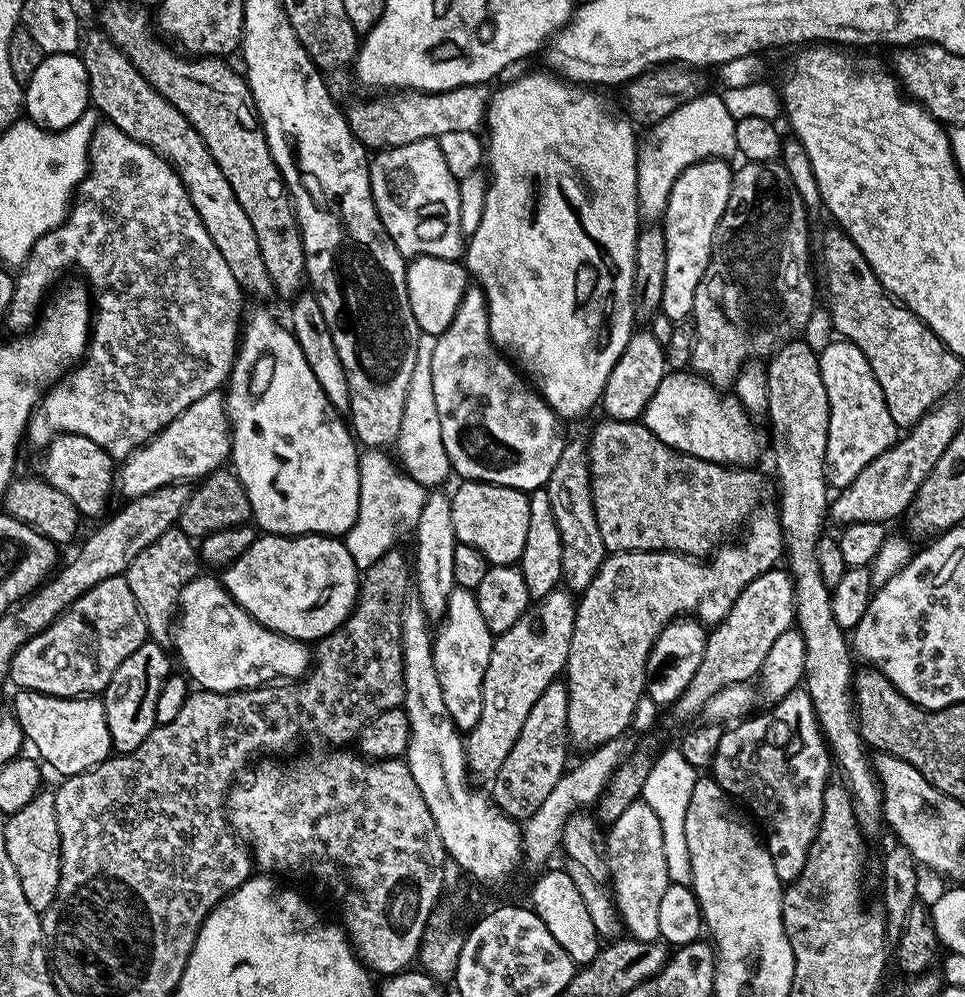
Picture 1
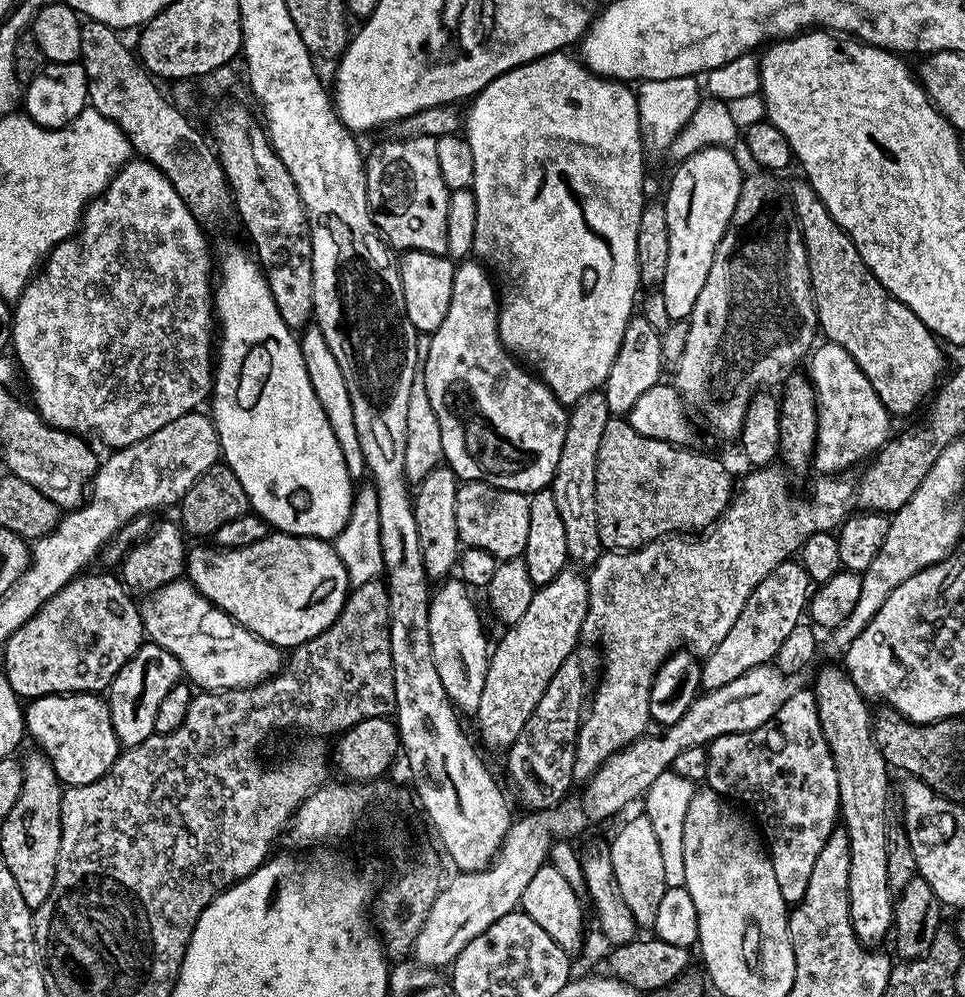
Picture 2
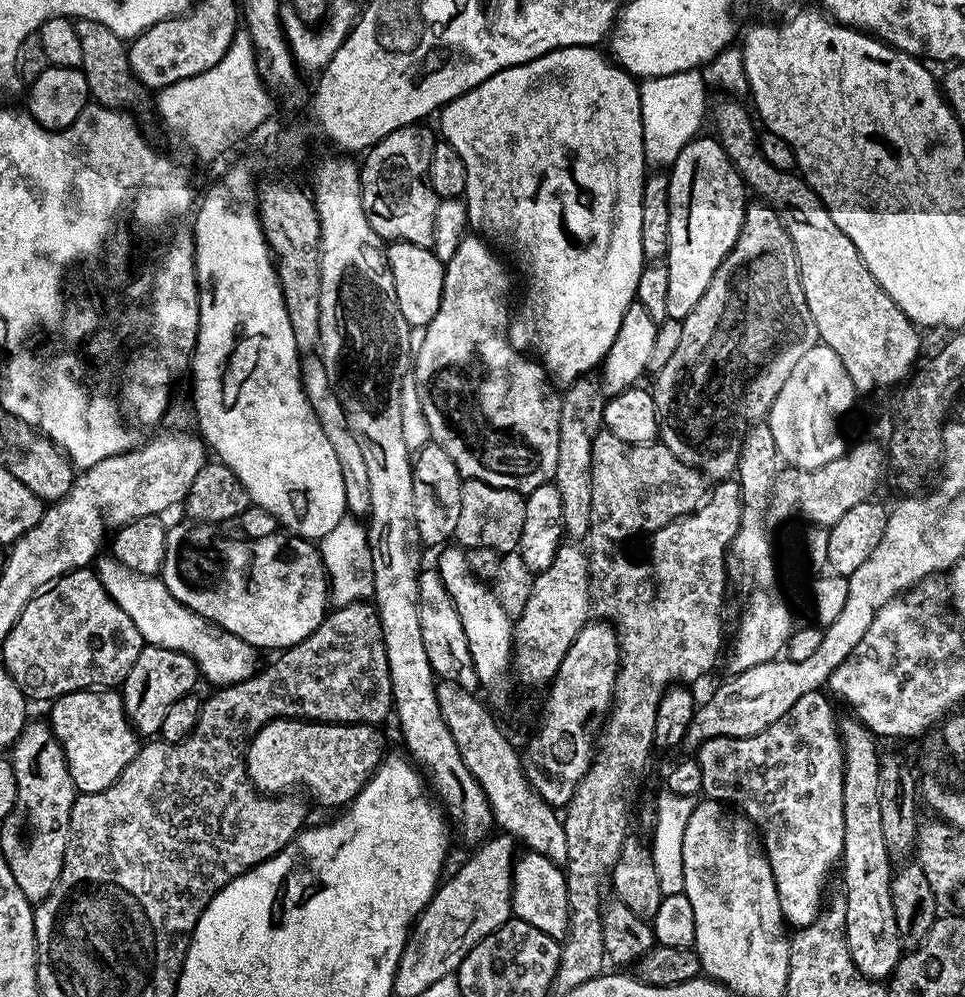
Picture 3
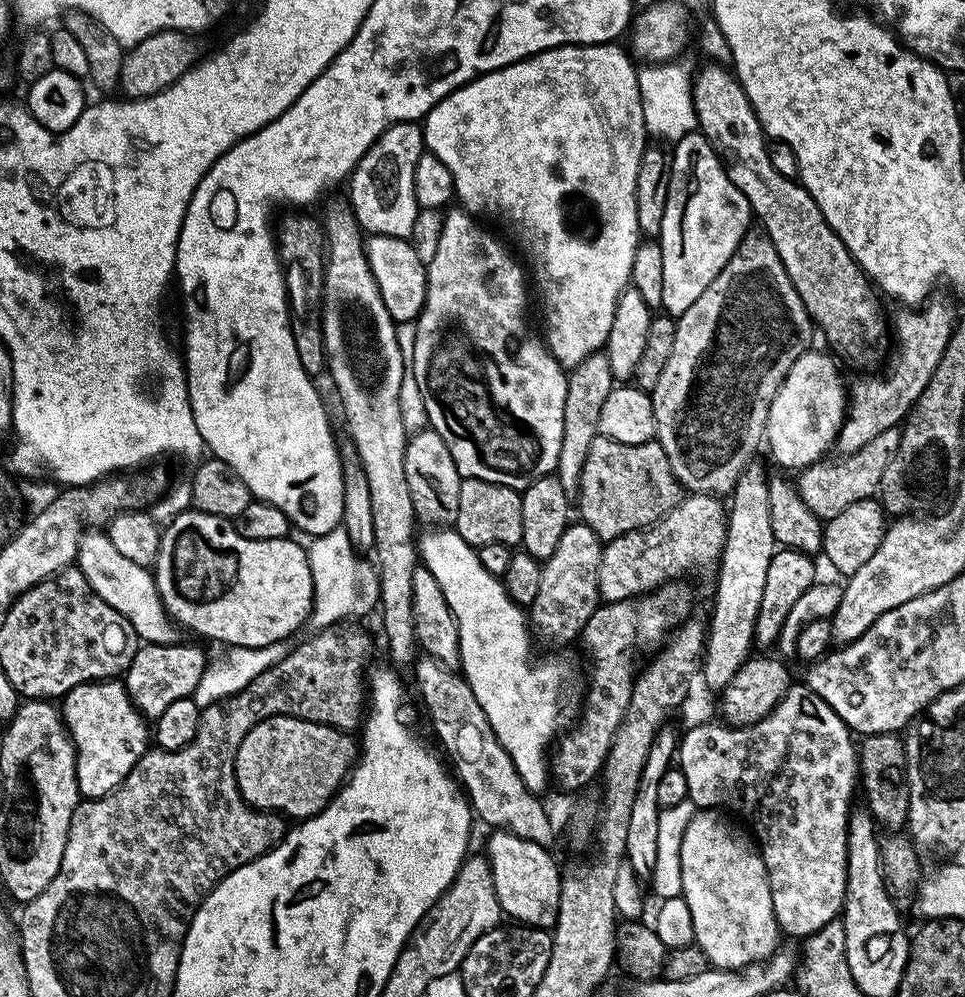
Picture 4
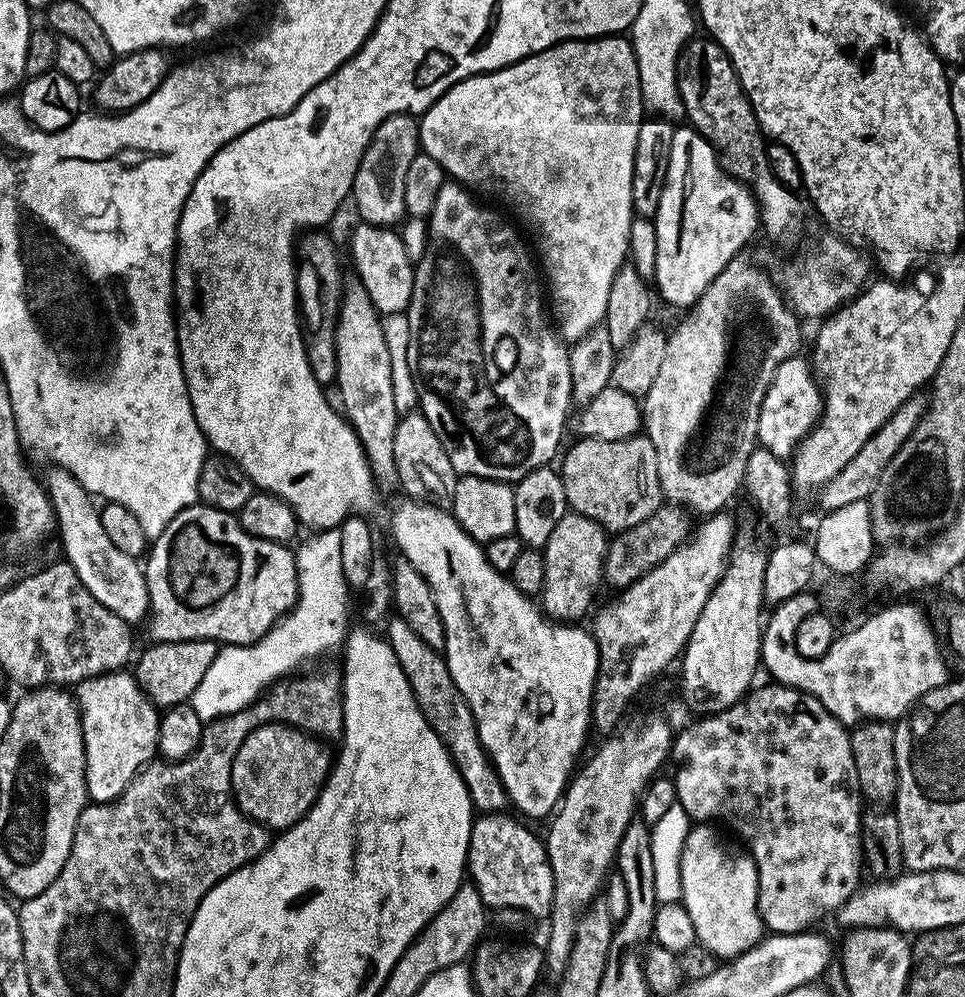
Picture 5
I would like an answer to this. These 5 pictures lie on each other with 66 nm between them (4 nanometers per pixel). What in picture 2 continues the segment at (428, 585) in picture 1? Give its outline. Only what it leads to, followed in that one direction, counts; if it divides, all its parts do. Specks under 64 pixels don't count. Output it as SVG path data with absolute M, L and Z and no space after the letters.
M441 466L430 470L414 492L418 542L422 550L424 573L432 582L443 582L449 579L460 559L462 545L458 534L458 518L456 517L460 486L461 481L457 479L452 469Z

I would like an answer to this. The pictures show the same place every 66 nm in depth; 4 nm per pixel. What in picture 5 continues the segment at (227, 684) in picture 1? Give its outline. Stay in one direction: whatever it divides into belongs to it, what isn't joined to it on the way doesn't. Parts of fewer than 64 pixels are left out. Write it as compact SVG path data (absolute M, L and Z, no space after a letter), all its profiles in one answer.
M49 467L49 472L42 476L45 492L52 504L52 515L58 521L60 540L64 543L66 562L74 566L78 578L82 578L82 586L102 602L118 618L122 618L129 626L143 621L148 614L148 591L144 581L143 567L137 557L127 556L114 542L110 542L106 530L102 530L100 508L94 503L93 497L64 468Z

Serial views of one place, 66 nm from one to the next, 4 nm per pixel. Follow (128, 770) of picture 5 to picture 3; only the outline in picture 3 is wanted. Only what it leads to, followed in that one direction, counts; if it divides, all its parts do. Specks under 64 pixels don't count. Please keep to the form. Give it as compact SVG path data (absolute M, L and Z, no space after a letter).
M85 690L57 696L51 701L50 727L64 751L68 773L77 793L106 790L126 770L138 747L138 734L124 713L121 693L116 690Z

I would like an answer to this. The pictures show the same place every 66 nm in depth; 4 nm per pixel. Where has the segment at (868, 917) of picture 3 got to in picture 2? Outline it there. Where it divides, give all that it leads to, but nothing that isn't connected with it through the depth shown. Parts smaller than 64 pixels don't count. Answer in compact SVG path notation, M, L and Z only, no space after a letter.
M828 664L816 676L814 683L816 705L818 706L818 722L822 726L822 734L826 738L826 746L830 746L830 754L834 758L834 770L838 770L838 798L840 799L840 815L844 833L850 842L850 918L856 931L856 937L865 946L876 946L884 935L894 928L894 894L886 878L886 838L888 837L888 772L890 765L884 760L882 750L874 742L872 733L873 713L868 713L869 701L854 686L852 677L843 667Z

